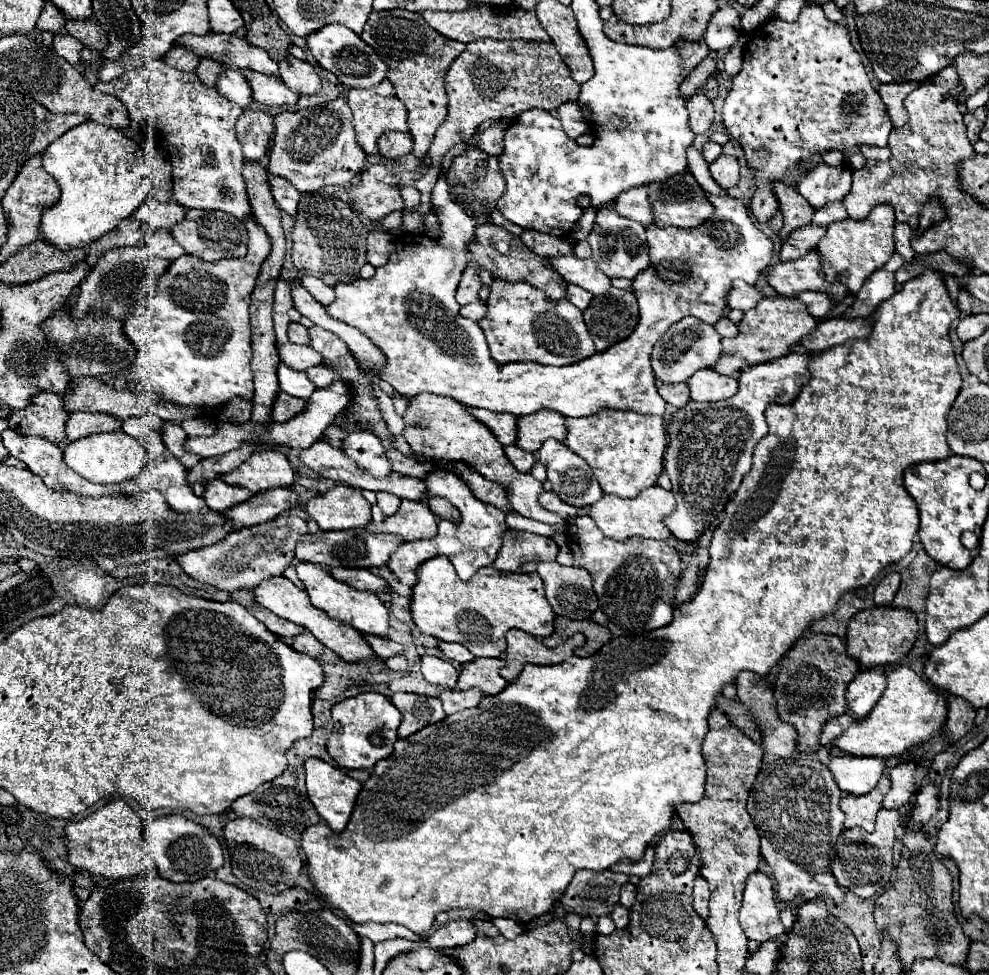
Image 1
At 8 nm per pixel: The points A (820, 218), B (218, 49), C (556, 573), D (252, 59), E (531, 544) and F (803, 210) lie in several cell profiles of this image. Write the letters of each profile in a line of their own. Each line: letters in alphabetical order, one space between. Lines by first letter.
A
B D
C
E
F

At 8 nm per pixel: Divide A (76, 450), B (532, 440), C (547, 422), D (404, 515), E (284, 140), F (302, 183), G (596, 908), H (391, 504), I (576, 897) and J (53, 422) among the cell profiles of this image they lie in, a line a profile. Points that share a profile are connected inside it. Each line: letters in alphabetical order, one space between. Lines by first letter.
A
B C
D
E F
G I
H
J

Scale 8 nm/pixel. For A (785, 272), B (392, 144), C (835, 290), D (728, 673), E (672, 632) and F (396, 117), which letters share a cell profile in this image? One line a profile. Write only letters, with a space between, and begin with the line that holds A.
A C
B
D E
F

